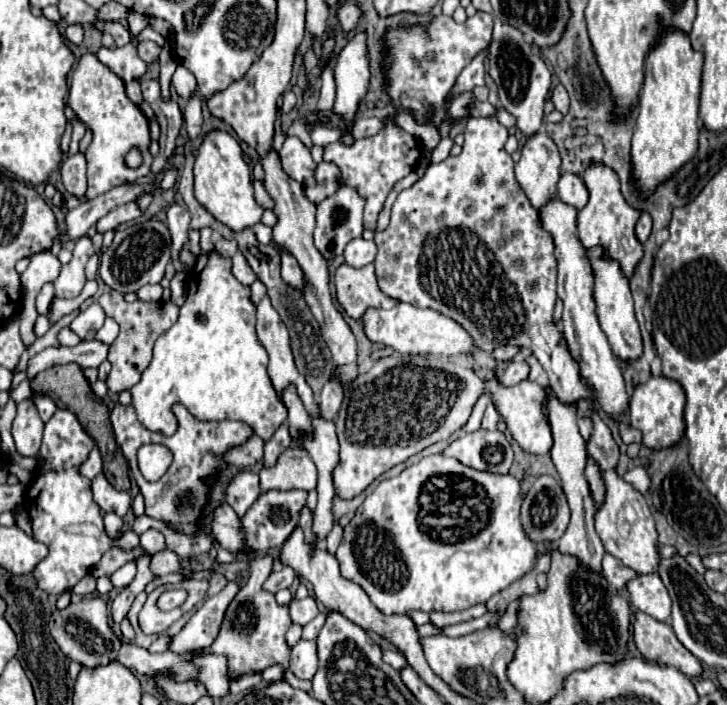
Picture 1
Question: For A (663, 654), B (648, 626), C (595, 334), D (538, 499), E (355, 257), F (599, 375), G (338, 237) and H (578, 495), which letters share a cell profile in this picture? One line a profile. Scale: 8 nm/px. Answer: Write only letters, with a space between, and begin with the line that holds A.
A B
C F
D
E
G
H

